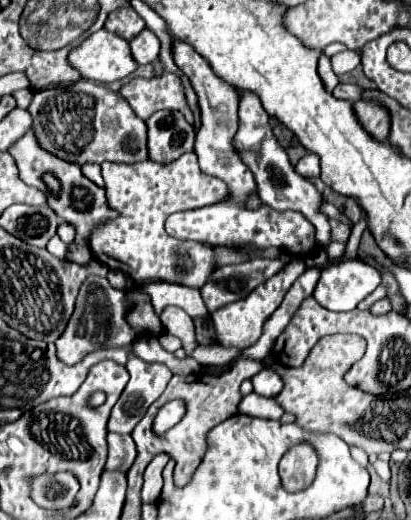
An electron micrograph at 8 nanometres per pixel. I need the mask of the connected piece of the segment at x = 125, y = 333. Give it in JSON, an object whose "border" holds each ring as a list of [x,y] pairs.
{"border":[[[87,276],[87,280],[83,282],[83,286],[79,290],[75,312],[71,314],[71,320],[69,320],[65,332],[55,342],[59,360],[73,366],[73,364],[81,362],[93,350],[109,348],[109,346],[121,348],[123,344],[133,344],[133,340],[137,340],[139,334],[127,322],[129,308],[131,308],[129,294],[115,290],[107,278]]]}

